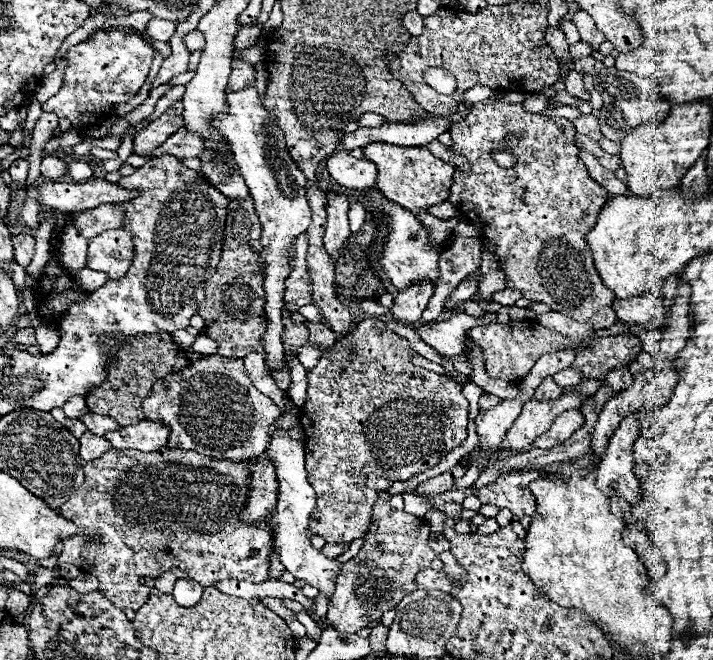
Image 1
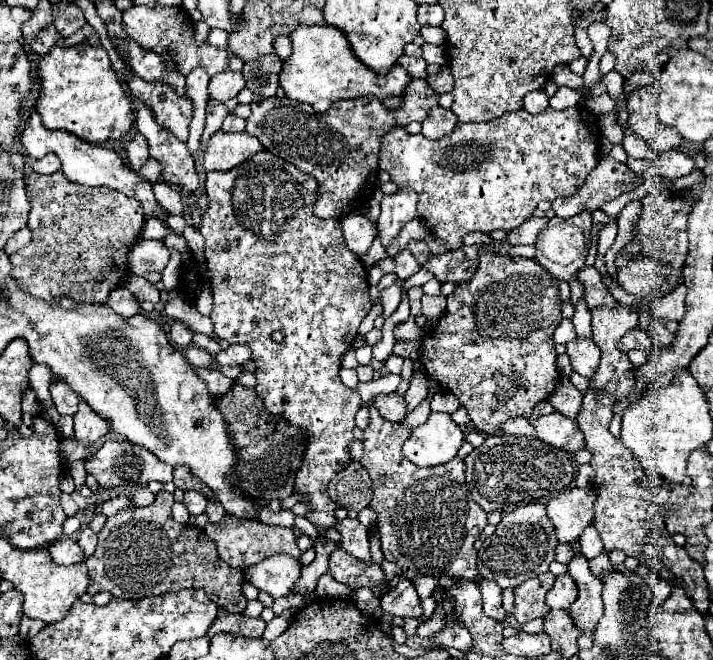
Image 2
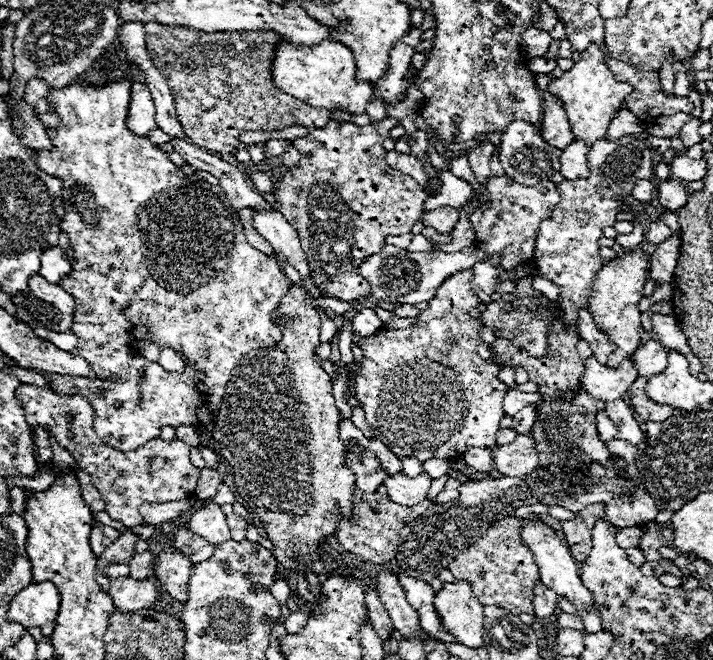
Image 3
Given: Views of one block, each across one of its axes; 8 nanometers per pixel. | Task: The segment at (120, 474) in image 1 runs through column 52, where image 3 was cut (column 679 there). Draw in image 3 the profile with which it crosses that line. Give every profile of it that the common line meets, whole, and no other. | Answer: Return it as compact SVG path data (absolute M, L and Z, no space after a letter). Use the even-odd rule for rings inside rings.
M644 522L642 524L644 534L640 538L640 550L644 554L646 560L656 560L658 564L662 564L662 568L672 576L676 576L676 572L680 572L680 568L674 564L674 560L666 560L660 556L658 548L660 546L668 546L674 538L672 534L672 522L666 522L664 526L658 526L656 522Z

